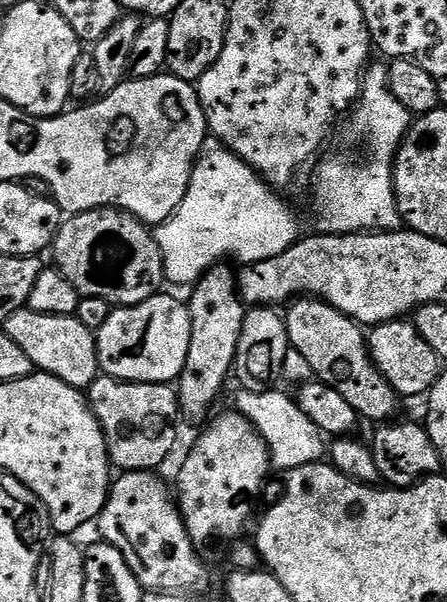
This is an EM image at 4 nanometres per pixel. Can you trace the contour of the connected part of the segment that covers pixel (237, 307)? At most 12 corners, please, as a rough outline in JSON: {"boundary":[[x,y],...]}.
{"boundary":[[228,264],[187,298],[190,345],[175,387],[186,424],[234,368],[246,308]]}

